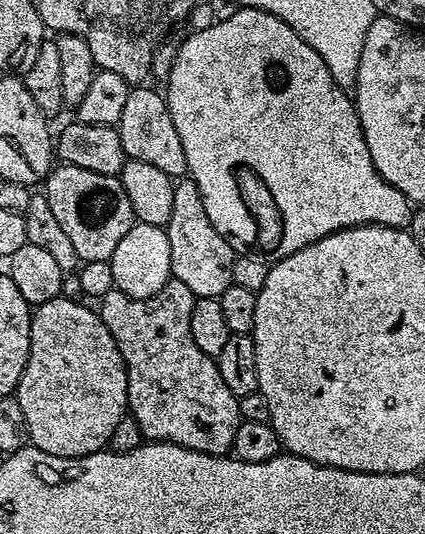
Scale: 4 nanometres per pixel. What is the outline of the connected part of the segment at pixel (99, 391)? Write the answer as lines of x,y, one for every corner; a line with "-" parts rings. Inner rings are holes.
57,298
53,301
45,301
34,308
31,317
31,352
29,361
21,373
21,381
17,388
17,397
21,401
21,409
25,412
25,425
29,425
29,443
30,446
41,449
50,455
56,455
62,459
80,459
83,455
92,455
98,451
104,450
110,444
113,437
113,429
117,426
117,421
121,421
123,416
128,414
127,406
127,366
123,364
121,353
109,333
105,329
103,319
99,316
98,310
86,307
86,302
78,299

